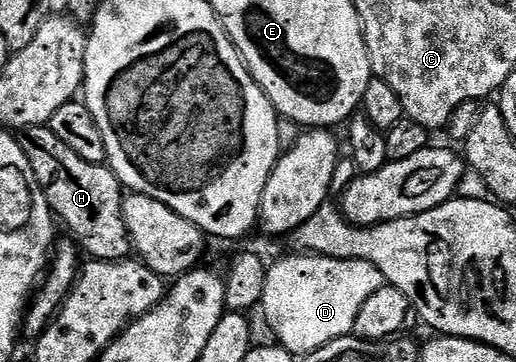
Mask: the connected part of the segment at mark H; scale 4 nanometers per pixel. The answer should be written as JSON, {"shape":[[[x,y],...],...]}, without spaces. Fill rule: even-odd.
{"shape":[[[47,126],[39,128],[20,129],[17,136],[19,146],[23,154],[27,154],[27,162],[31,162],[31,170],[35,170],[35,178],[43,190],[43,194],[49,203],[49,209],[53,211],[54,217],[61,220],[69,227],[68,235],[75,241],[78,249],[82,253],[86,252],[86,257],[94,260],[127,260],[133,252],[133,243],[129,237],[129,231],[123,218],[123,185],[113,173],[112,168],[105,164],[86,162],[84,158],[79,158],[71,146],[59,142],[55,134]]]}

